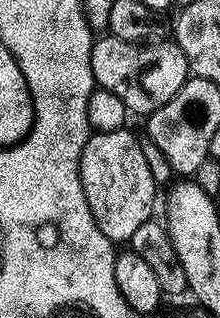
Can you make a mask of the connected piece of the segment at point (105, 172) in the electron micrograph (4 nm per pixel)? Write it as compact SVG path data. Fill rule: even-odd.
M124 128L113 132L98 131L88 137L79 161L79 175L89 210L97 228L113 244L130 243L141 224L152 221L157 184L149 164L145 164L143 142ZM123 242L123 243L119 243Z

